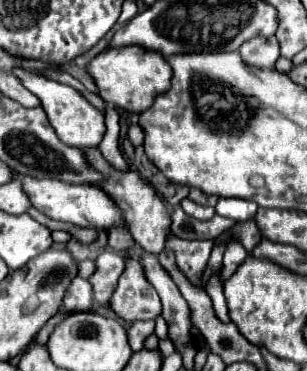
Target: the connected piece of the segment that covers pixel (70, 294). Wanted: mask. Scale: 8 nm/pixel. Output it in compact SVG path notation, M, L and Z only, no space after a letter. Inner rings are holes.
M75 277L73 283L69 283L63 299L63 309L67 311L87 311L93 307L93 295L89 281Z

